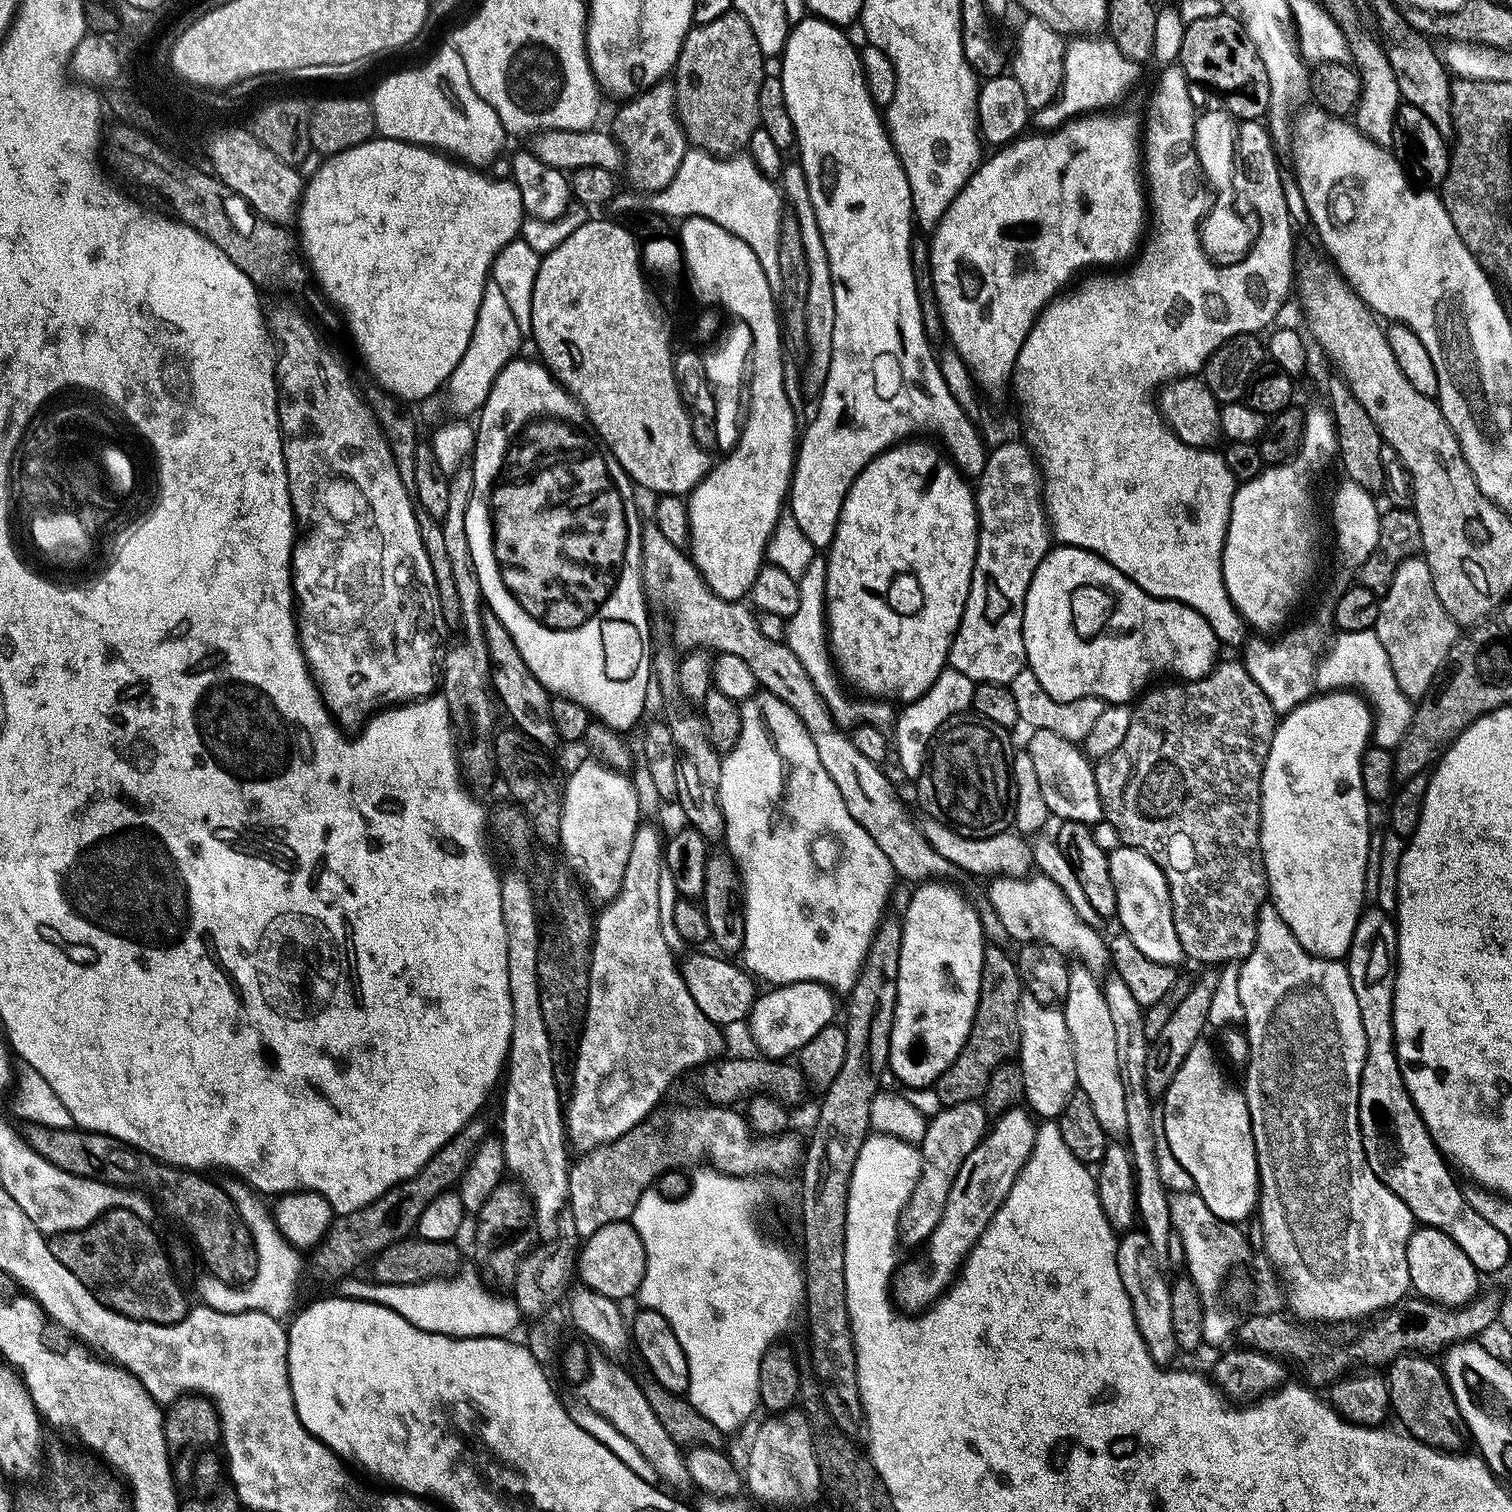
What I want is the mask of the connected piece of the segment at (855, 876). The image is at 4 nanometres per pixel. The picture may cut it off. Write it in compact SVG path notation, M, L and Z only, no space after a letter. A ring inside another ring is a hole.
M757 690L751 697L740 704L740 717L742 718L742 728L740 737L734 747L721 759L722 778L720 779L720 809L724 815L725 833L729 832L732 836L740 836L740 852L741 857L748 856L748 872L746 868L746 911L744 913L744 921L746 922L746 934L744 935L744 947L742 949L743 967L751 970L757 977L769 976L772 982L779 981L781 978L783 983L794 983L797 980L816 980L823 981L825 979L824 972L828 972L831 968L852 968L859 970L863 966L863 960L867 954L867 948L871 944L871 939L874 938L876 928L879 926L882 917L885 915L884 907L888 904L888 895L892 892L892 880L894 881L894 873L892 863L886 858L886 854L882 854L882 850L878 846L878 842L874 842L874 838L870 838L870 834L866 834L866 830L862 830L862 826L858 826L858 822L854 822L854 818L850 818L850 810L846 810L846 802L842 802L842 794L838 794L838 786L834 786L834 778L830 778L830 774L826 772L826 766L822 766L822 758L818 758L818 746L814 746L814 738L810 736L804 723L800 721L798 714L779 699L772 692L767 690Z

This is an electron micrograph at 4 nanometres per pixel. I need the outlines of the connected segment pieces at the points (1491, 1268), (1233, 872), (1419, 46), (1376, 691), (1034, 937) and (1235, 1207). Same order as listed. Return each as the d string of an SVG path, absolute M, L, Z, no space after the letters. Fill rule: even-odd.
M1371 906L1365 907L1360 913L1360 921L1356 924L1354 930L1354 938L1352 943L1348 945L1348 955L1346 957L1346 963L1348 965L1348 973L1350 974L1350 982L1354 986L1354 998L1358 998L1358 1010L1362 1014L1362 1030L1366 1030L1366 1062L1362 1066L1362 1078L1359 1084L1359 1124L1360 1132L1363 1134L1364 1153L1367 1154L1367 1160L1370 1162L1371 1169L1374 1170L1375 1176L1386 1185L1392 1193L1396 1193L1407 1204L1407 1208L1416 1211L1417 1219L1419 1223L1424 1226L1431 1226L1434 1228L1441 1228L1442 1231L1450 1238L1454 1238L1454 1242L1458 1242L1458 1246L1462 1246L1462 1250L1466 1250L1466 1258L1470 1258L1470 1262L1474 1262L1477 1272L1481 1274L1487 1274L1487 1272L1496 1272L1504 1263L1508 1260L1508 1252L1510 1252L1510 1245L1506 1242L1506 1238L1502 1234L1502 1230L1494 1230L1494 1226L1490 1222L1486 1222L1486 1218L1482 1218L1482 1214L1475 1212L1470 1205L1467 1204L1461 1185L1458 1186L1453 1174L1450 1172L1451 1167L1447 1162L1444 1154L1437 1147L1432 1140L1432 1136L1428 1132L1428 1128L1425 1126L1425 1122L1421 1117L1420 1112L1417 1110L1413 1103L1413 1100L1408 1096L1408 1088L1404 1085L1404 1079L1402 1078L1402 1070L1400 1069L1400 1063L1396 1057L1396 1035L1394 1034L1394 1026L1392 1025L1392 1007L1394 1006L1394 990L1396 989L1396 955L1398 954L1398 946L1396 945L1396 921L1391 915L1388 916L1380 908L1371 908ZM1382 1118L1390 1118L1392 1124L1392 1132L1386 1132L1382 1136L1382 1140L1372 1140L1375 1136L1378 1136L1382 1132Z
M1217 663L1216 667L1202 680L1175 682L1164 684L1161 688L1149 687L1135 701L1132 708L1132 721L1118 748L1106 757L1102 757L1095 765L1098 792L1104 806L1104 819L1113 823L1120 832L1121 841L1125 845L1139 845L1144 832L1140 824L1180 824L1180 836L1172 836L1168 840L1168 864L1166 862L1169 890L1172 893L1173 918L1177 926L1178 940L1190 961L1197 960L1200 966L1221 966L1231 960L1242 962L1254 950L1256 941L1256 919L1258 910L1269 899L1268 875L1264 869L1264 855L1260 849L1260 791L1262 790L1262 774L1266 766L1266 758L1270 754L1270 742L1276 733L1278 713L1262 692L1262 686L1244 668L1243 663Z
M1416 34L1409 35L1409 40L1396 44L1387 49L1388 61L1398 78L1398 90L1403 103L1418 106L1430 122L1434 122L1438 134L1446 138L1455 137L1454 120L1452 118L1452 86L1450 73L1445 68L1443 61L1432 50L1431 43Z
M1373 629L1354 630L1353 632L1337 631L1336 641L1327 645L1326 651L1316 661L1316 688L1320 690L1355 690L1363 694L1372 705L1374 723L1372 726L1372 740L1375 747L1394 750L1400 744L1400 739L1412 721L1413 697L1406 695L1402 686L1398 686L1398 678L1390 666L1390 654L1386 654L1386 646L1376 636Z
M1027 874L1023 876L997 875L992 881L993 884L988 888L988 898L992 902L999 925L1005 928L1017 942L1041 941L1050 946L1054 946L1063 954L1073 952L1077 956L1079 963L1083 967L1092 969L1093 972L1100 974L1110 964L1110 948L1094 929L1088 925L1089 921L1083 916L1079 916L1070 906L1066 894L1058 885L1045 874Z
M1207 1042L1196 1044L1186 1054L1186 1062L1178 1066L1178 1074L1170 1082L1164 1092L1164 1124L1162 1120L1162 1140L1168 1143L1174 1159L1180 1168L1192 1179L1191 1187L1210 1206L1212 1213L1220 1220L1241 1222L1248 1215L1255 1213L1260 1199L1260 1175L1258 1174L1258 1158L1254 1146L1254 1134L1250 1122L1250 1110L1239 1087L1231 1088L1224 1072L1220 1069L1221 1061L1218 1052Z

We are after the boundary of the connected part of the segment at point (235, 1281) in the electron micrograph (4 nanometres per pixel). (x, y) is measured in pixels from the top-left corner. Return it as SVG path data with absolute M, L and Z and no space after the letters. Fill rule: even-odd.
M25 1123L22 1128L22 1138L34 1151L42 1154L42 1158L49 1160L55 1168L69 1172L75 1176L82 1176L86 1180L97 1180L103 1184L113 1186L129 1186L128 1184L141 1184L152 1191L152 1196L164 1207L168 1216L173 1216L180 1223L180 1228L192 1239L200 1260L205 1264L206 1272L214 1278L233 1286L245 1286L255 1277L256 1254L252 1245L251 1234L237 1215L232 1200L225 1189L214 1181L207 1180L207 1175L196 1170L177 1168L171 1164L163 1163L147 1154L131 1149L120 1143L113 1136L101 1132L85 1132L75 1126L68 1129L49 1129L46 1126Z

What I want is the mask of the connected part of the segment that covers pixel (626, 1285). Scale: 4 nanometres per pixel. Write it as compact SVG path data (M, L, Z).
M620 1220L616 1222L610 1222L608 1224L604 1224L602 1228L598 1228L594 1234L585 1237L585 1240L581 1243L581 1246L579 1247L578 1253L577 1253L577 1269L576 1269L577 1277L580 1276L580 1281L585 1287L588 1287L589 1289L593 1290L596 1293L600 1293L600 1295L604 1297L608 1297L612 1300L615 1300L617 1302L624 1301L624 1298L628 1298L632 1295L632 1297L639 1291L641 1280L644 1277L645 1274L645 1248L642 1246L642 1240L641 1236L638 1234L637 1230L633 1225L631 1224L631 1221Z

